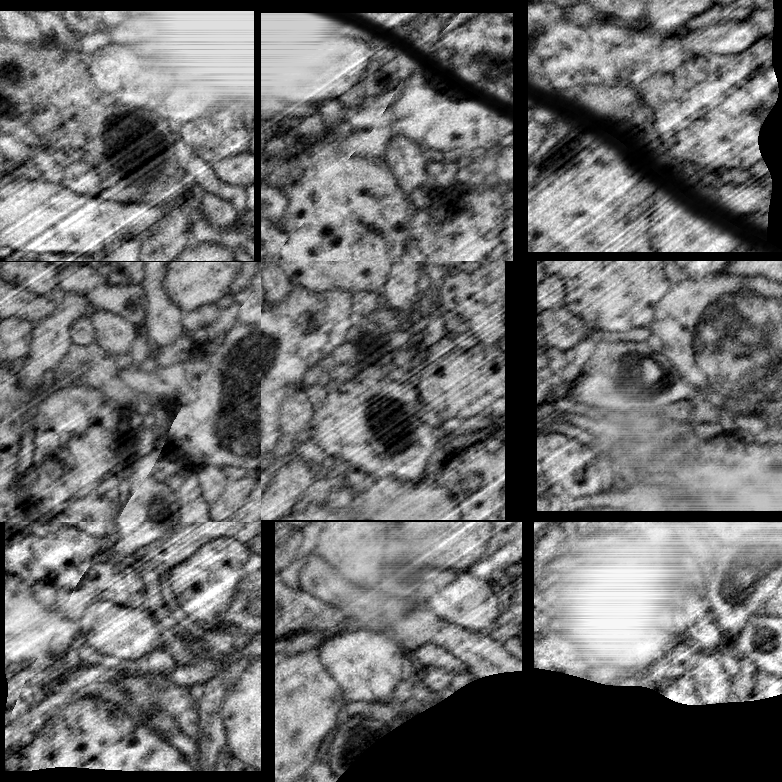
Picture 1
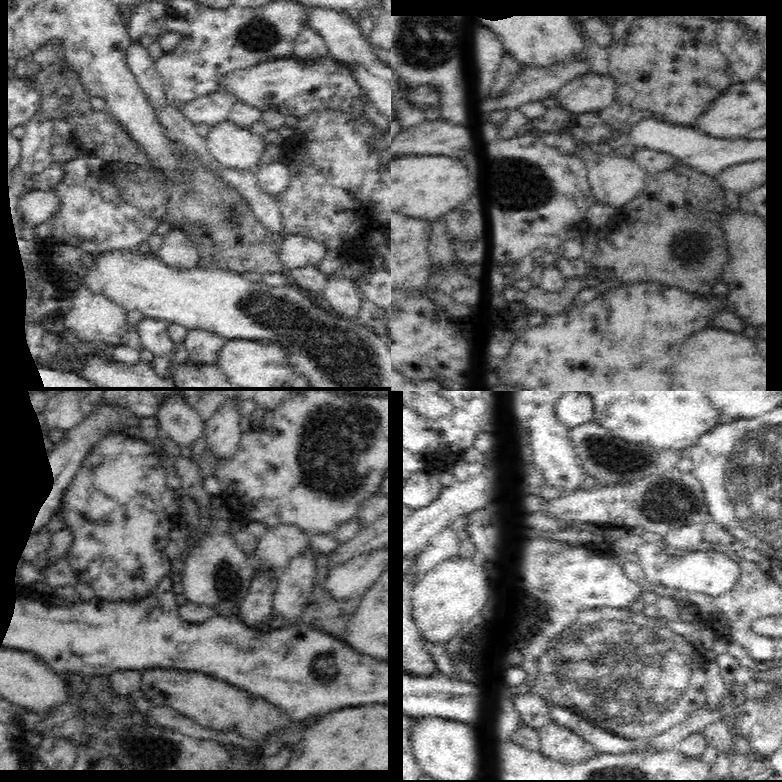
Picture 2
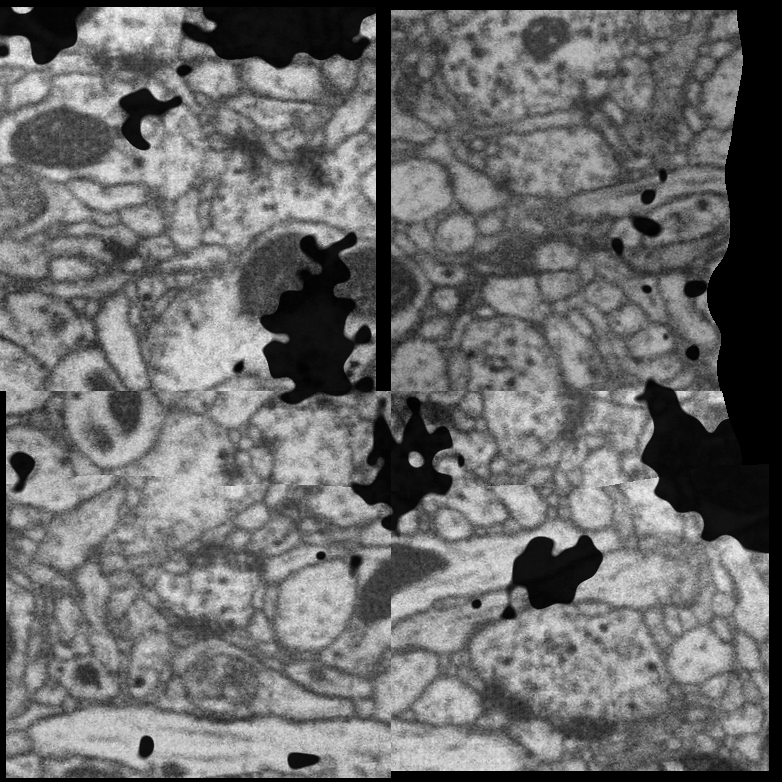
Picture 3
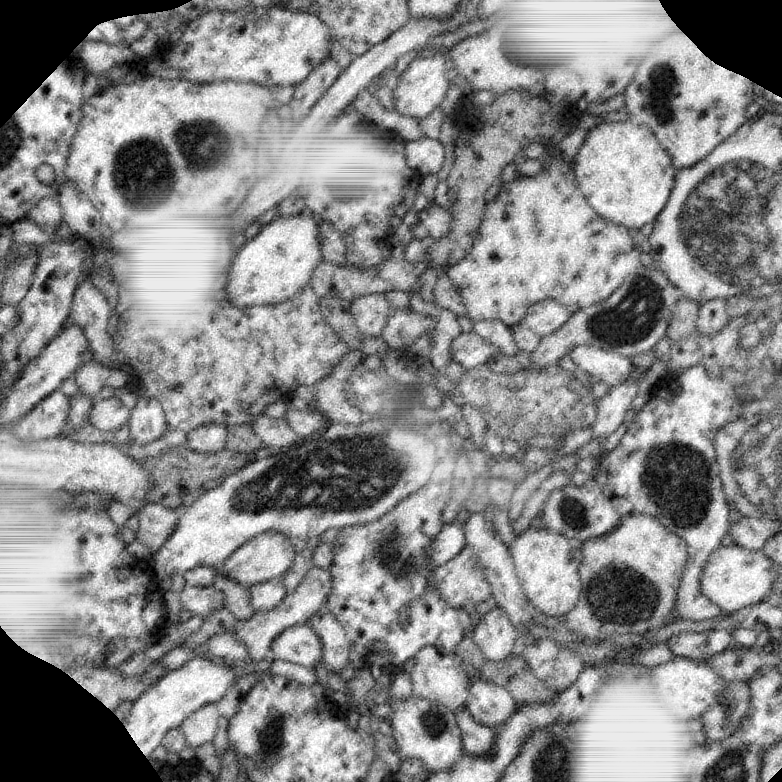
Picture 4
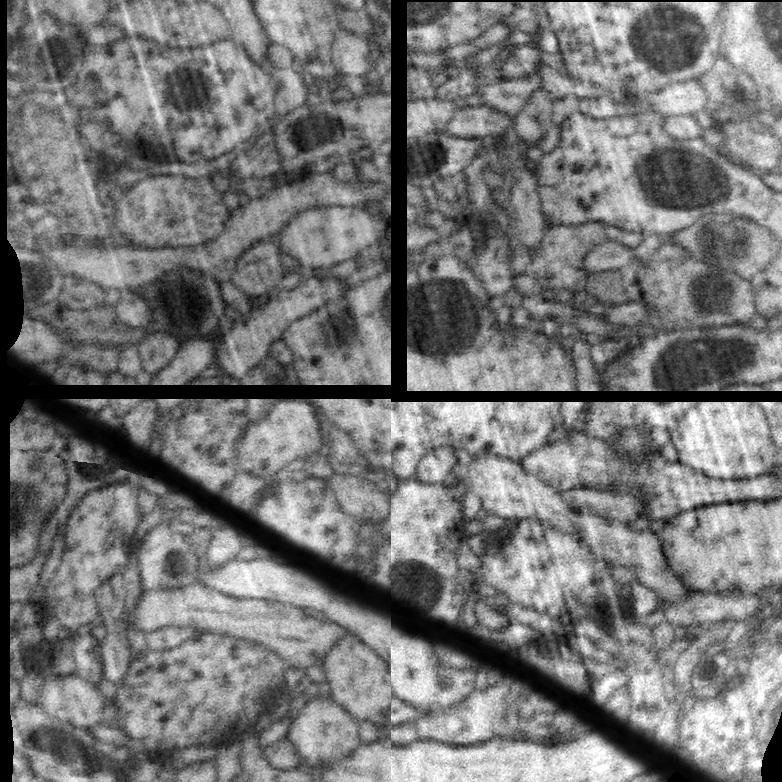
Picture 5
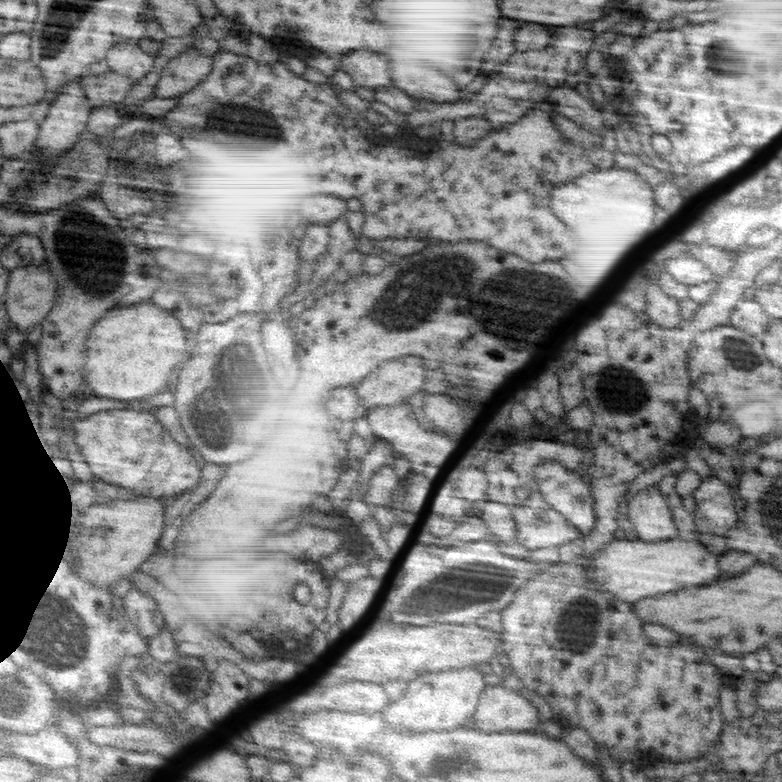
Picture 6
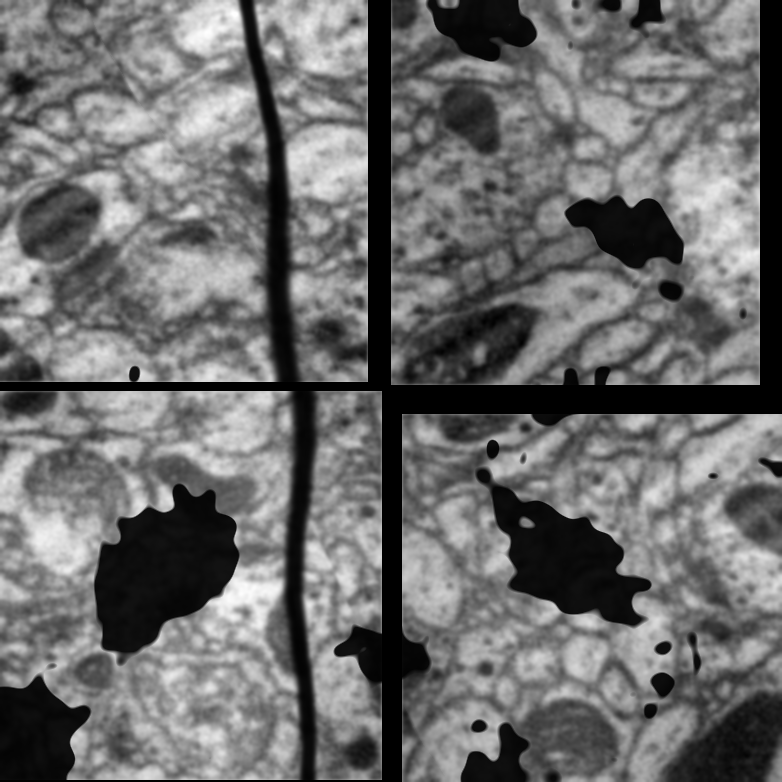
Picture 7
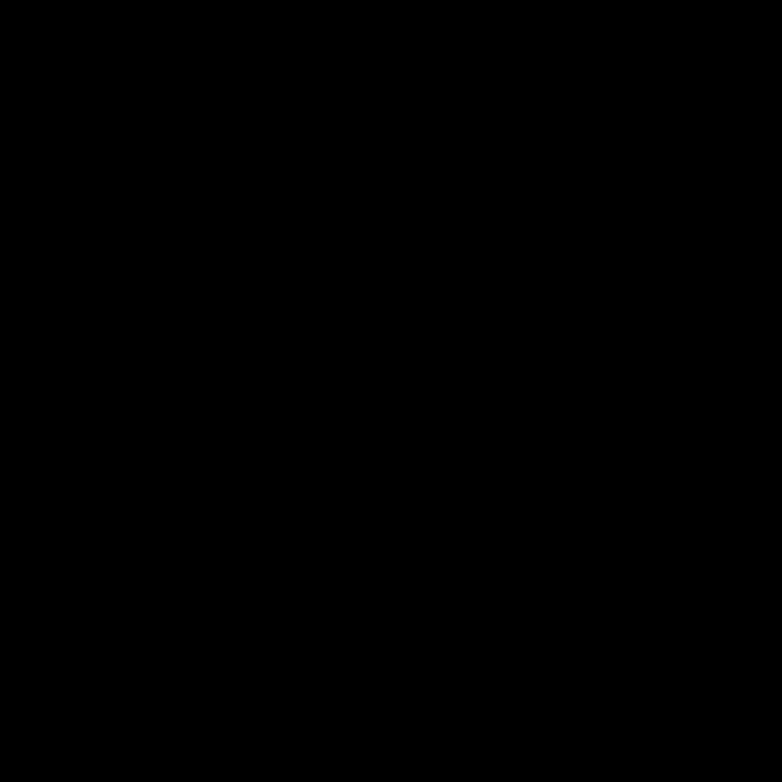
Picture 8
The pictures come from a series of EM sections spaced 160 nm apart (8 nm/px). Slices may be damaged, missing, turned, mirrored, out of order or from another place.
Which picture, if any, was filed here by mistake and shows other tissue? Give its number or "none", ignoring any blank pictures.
none

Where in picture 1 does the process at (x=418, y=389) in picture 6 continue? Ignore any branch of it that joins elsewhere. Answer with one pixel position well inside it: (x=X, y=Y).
(x=561, y=329)

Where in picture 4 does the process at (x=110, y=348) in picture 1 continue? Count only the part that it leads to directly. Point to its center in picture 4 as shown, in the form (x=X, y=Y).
(x=301, y=645)

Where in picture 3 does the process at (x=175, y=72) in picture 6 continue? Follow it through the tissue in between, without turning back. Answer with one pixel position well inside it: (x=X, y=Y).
(x=35, y=87)

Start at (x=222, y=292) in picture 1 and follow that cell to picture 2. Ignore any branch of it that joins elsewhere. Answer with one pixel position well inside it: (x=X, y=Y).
(x=257, y=368)

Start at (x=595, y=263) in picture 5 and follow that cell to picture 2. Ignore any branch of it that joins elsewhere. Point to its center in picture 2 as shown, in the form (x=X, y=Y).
(x=615, y=180)

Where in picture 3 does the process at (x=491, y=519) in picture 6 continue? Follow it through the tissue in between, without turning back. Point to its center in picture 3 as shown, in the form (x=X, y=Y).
(x=451, y=525)

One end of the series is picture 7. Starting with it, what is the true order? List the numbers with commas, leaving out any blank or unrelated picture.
7, 4, 2, 1, 5, 3, 6

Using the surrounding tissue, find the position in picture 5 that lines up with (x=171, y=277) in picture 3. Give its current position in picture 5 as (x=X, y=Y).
(x=558, y=323)

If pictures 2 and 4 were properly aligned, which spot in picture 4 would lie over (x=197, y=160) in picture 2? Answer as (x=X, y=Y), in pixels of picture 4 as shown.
(x=90, y=446)

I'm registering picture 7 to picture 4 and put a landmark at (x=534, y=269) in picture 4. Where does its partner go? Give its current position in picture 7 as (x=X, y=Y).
(x=247, y=376)

